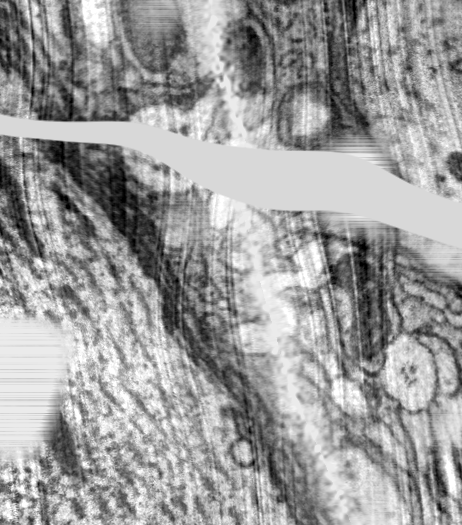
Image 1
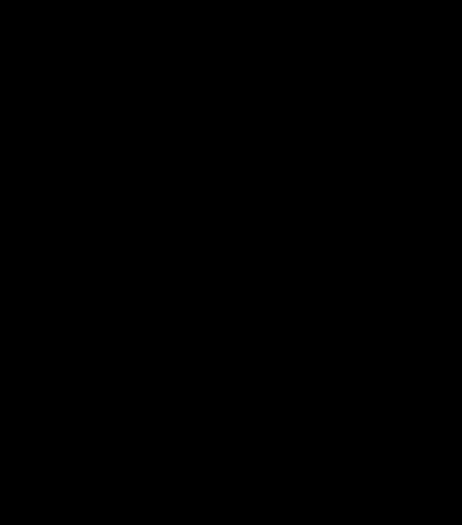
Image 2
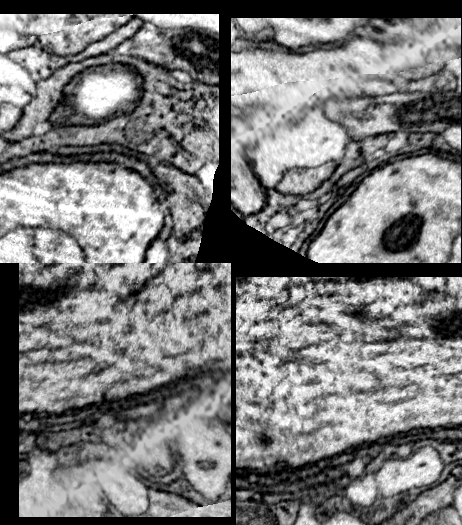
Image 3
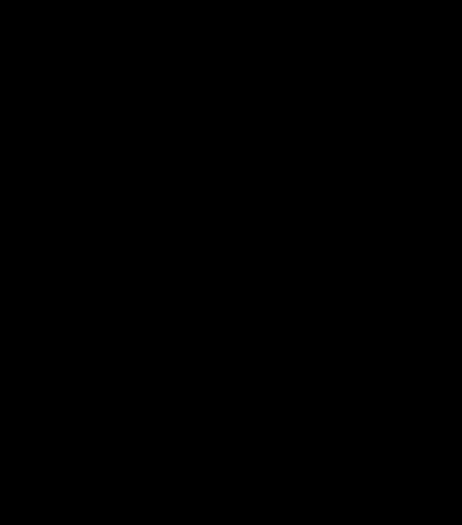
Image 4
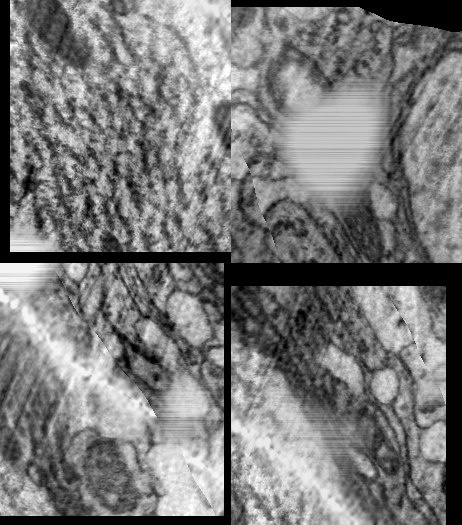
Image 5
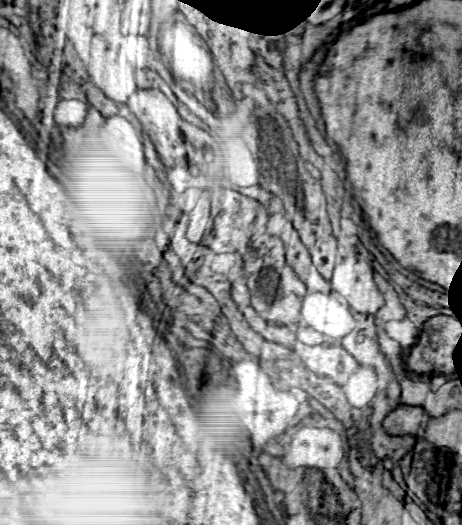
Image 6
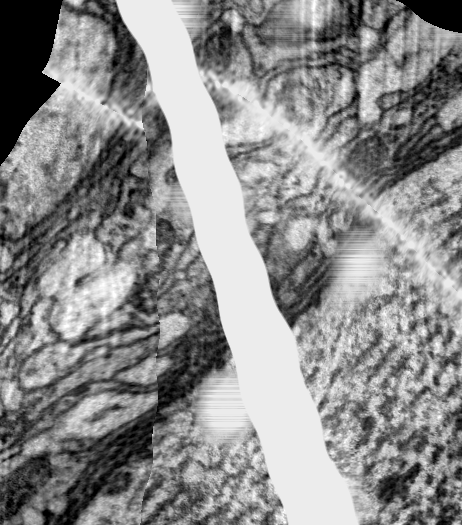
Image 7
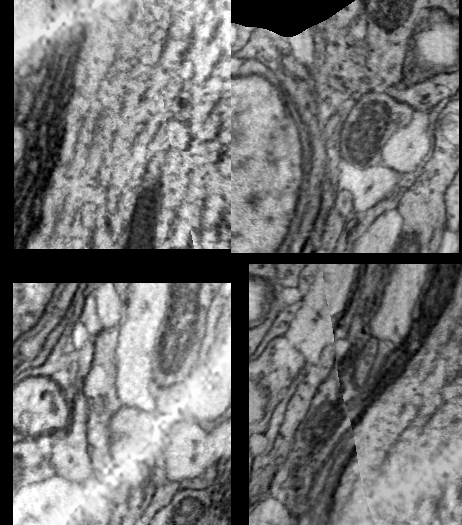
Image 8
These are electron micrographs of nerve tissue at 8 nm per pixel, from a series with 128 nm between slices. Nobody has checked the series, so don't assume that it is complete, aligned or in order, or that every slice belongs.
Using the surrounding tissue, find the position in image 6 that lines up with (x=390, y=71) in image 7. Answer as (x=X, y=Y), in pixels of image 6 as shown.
(x=106, y=66)

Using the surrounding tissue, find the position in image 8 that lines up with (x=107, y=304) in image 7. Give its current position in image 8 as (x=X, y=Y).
(x=146, y=358)

